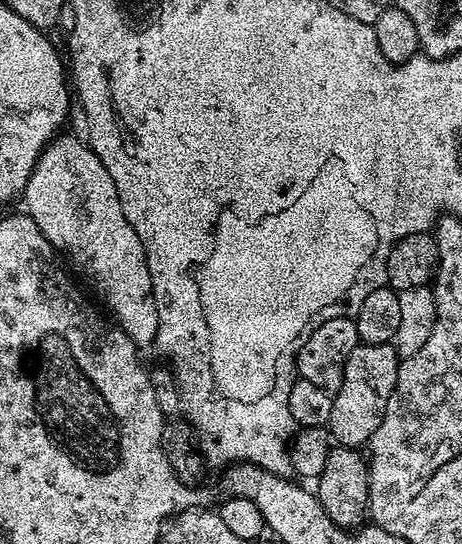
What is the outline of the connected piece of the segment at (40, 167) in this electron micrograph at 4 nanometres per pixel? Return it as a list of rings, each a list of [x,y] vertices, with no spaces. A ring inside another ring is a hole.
[[[55,136],[35,161],[33,171],[29,175],[29,183],[21,194],[21,201],[27,204],[24,205],[25,211],[31,216],[33,223],[41,227],[41,235],[49,239],[56,254],[64,258],[71,257],[72,263],[75,264],[74,272],[79,272],[99,292],[104,305],[102,308],[114,318],[119,328],[125,331],[125,335],[129,335],[133,344],[137,347],[154,346],[161,332],[161,310],[157,304],[157,295],[153,291],[151,267],[143,246],[143,238],[137,235],[129,219],[125,219],[118,184],[112,179],[105,163],[101,163],[94,148],[86,140],[78,141],[75,137],[63,136]]]

